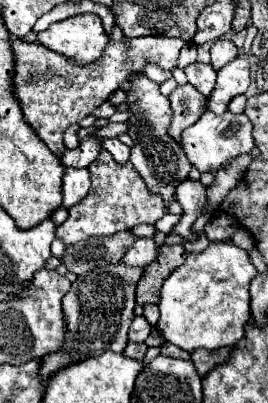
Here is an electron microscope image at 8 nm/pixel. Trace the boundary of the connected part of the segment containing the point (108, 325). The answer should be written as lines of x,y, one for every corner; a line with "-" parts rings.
118,262
118,264
104,264
102,268
90,270
78,276
76,282
72,282
68,294
62,300
64,316
68,322
64,344
58,352
42,358
40,378
44,386
54,372
58,372
60,368
72,362
80,362
88,356
98,356
106,350
122,352
126,348
128,328
132,324
134,306
136,306
134,292
136,292
138,280
142,278
142,272
144,268
134,268
134,266
126,266

